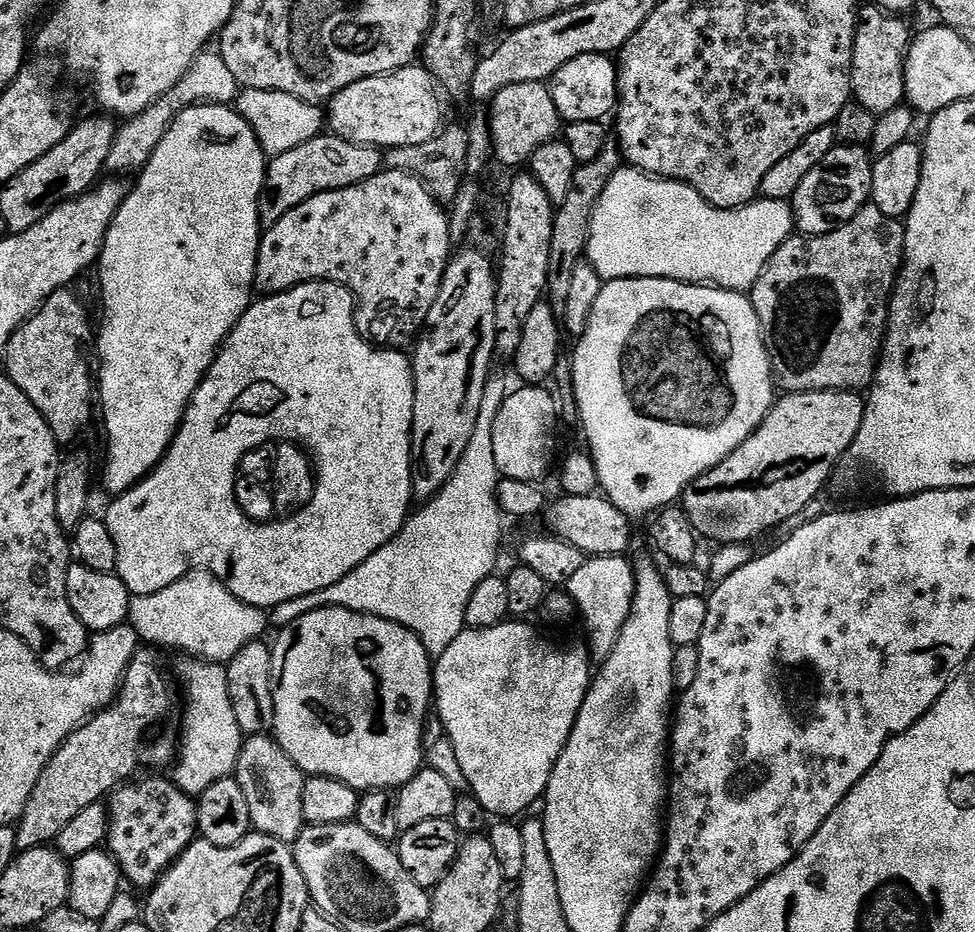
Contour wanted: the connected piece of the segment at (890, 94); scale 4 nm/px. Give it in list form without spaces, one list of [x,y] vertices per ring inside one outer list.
[[[879,6],[859,13],[852,51],[852,100],[866,106],[876,117],[885,116],[890,110],[901,107],[904,98],[904,58],[912,45],[913,29],[908,29],[907,19],[889,14]]]

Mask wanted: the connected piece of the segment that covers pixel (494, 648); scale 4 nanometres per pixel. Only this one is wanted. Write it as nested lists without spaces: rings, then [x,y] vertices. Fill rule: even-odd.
[[[505,622],[498,626],[489,628],[469,628],[464,631],[446,646],[444,653],[438,657],[434,664],[432,673],[432,686],[434,689],[434,712],[440,715],[444,723],[446,739],[454,746],[454,754],[458,754],[458,763],[462,765],[462,774],[466,774],[471,795],[486,806],[486,810],[496,818],[516,818],[519,812],[524,812],[532,803],[539,801],[544,795],[550,782],[550,774],[570,738],[573,726],[576,725],[578,714],[582,710],[582,702],[588,697],[588,689],[592,687],[594,679],[594,664],[590,659],[589,649],[582,648],[544,648],[540,636],[528,625],[528,622]]]

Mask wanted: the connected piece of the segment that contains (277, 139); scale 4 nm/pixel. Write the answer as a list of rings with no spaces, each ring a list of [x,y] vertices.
[[[245,88],[237,95],[234,107],[238,115],[246,118],[268,158],[286,154],[286,150],[294,150],[294,146],[302,146],[302,142],[310,142],[310,138],[321,135],[326,128],[325,109],[302,98],[294,98],[294,94]]]

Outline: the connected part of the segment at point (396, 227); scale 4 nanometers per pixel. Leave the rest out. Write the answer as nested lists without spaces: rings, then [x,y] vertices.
[[[381,170],[374,178],[366,178],[366,182],[358,182],[358,186],[346,186],[338,190],[323,192],[306,202],[302,202],[302,206],[294,206],[294,210],[290,210],[290,214],[286,214],[286,218],[278,221],[273,228],[267,229],[260,238],[260,249],[256,259],[255,291],[260,294],[288,292],[299,284],[309,284],[315,280],[329,280],[335,284],[341,284],[346,290],[352,292],[352,297],[356,300],[358,327],[360,335],[365,340],[377,346],[404,346],[400,344],[406,343],[408,339],[411,341],[423,328],[426,318],[430,314],[430,306],[434,306],[434,298],[438,298],[438,290],[442,286],[444,271],[448,269],[448,261],[454,255],[454,247],[452,248],[454,239],[451,234],[449,219],[450,216],[445,205],[441,204],[428,191],[428,187],[417,176],[410,172]]]

